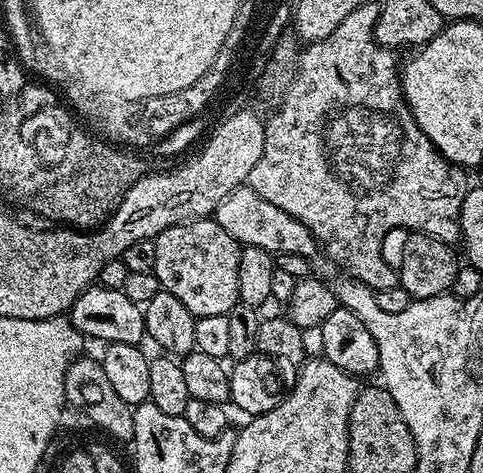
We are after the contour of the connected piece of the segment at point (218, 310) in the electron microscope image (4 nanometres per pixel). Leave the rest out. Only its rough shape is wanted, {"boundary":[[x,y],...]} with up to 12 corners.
{"boundary":[[213,219],[154,238],[160,290],[195,317],[240,304],[240,244]]}

